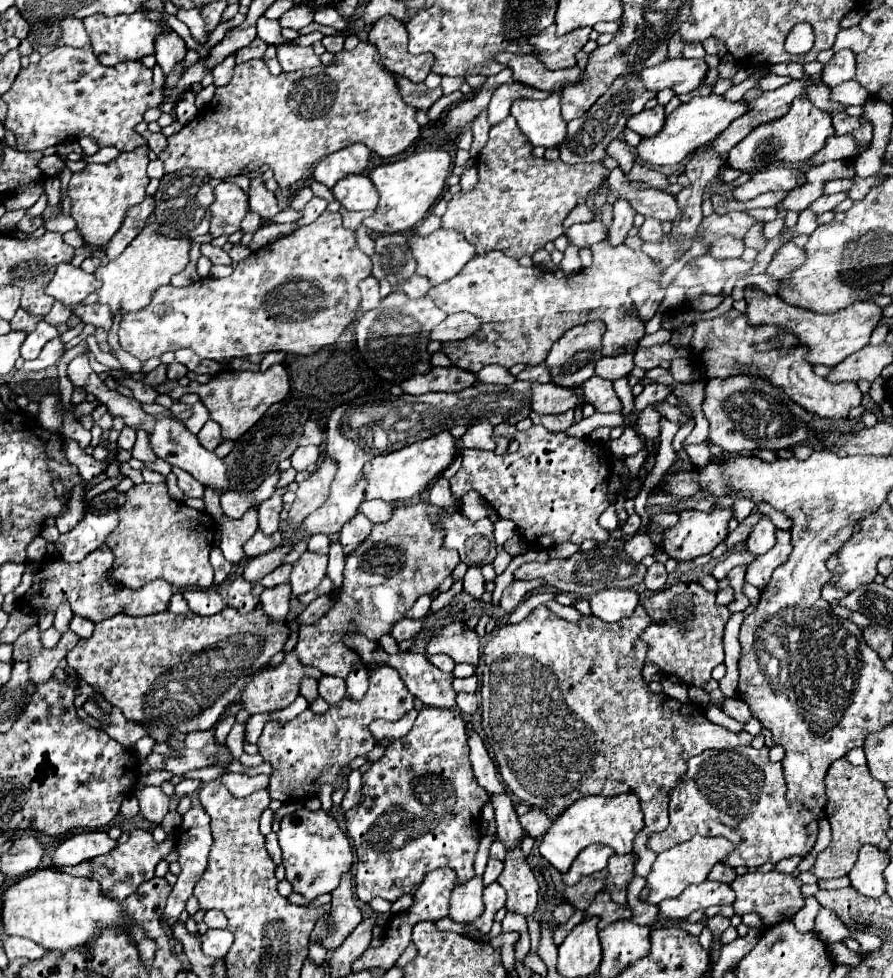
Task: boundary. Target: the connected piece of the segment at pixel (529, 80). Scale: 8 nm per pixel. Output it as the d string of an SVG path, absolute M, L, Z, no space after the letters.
M499 53L497 61L503 63L513 71L513 79L525 85L531 85L541 91L549 91L555 83L569 85L581 79L583 71L579 67L561 69L561 71L549 71L541 61L537 61L535 55L511 55L511 53Z

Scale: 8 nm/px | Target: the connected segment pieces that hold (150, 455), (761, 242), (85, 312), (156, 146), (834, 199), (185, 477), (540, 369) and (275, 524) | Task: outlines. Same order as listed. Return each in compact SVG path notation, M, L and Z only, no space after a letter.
M139 429L139 431L137 431L137 443L135 443L135 447L133 447L133 457L139 459L139 461L145 461L145 463L157 459L155 453L151 451L151 447L149 447L149 441L147 441L147 433L145 433L145 429Z
M763 223L753 225L753 229L749 229L749 233L745 233L743 243L745 243L745 247L753 247L755 251L761 251L767 243L767 237L763 235Z
M77 303L73 305L73 309L81 309L81 319L85 323L93 323L95 327L103 327L103 329L109 329L111 327L111 313L105 305L83 305L83 303Z
M145 131L143 133L143 137L145 137L145 141L147 141L147 145L149 145L149 149L151 151L155 151L157 155L165 149L165 145L167 145L167 139L165 139L165 135L163 133L151 133L151 131Z
M835 193L835 195L823 195L819 197L813 205L811 205L811 211L815 211L817 215L825 213L825 211L833 211L843 199L847 197L847 193Z
M173 467L173 473L177 475L177 481L179 481L179 487L181 491L187 495L187 497L203 497L203 485L199 481L193 481L193 477L189 477L189 473L185 473L183 469L177 469Z
M539 363L539 365L535 365L535 367L525 367L519 375L517 375L517 379L523 379L523 381L537 381L537 383L547 383L547 381L551 381L551 377L549 377L549 367L545 367L543 363Z
M275 489L275 493L259 505L259 529L265 535L273 535L279 531L279 513L283 509L283 489Z

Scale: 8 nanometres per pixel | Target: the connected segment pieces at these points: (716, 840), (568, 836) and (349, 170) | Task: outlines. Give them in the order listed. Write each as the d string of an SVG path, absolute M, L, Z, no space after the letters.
M695 835L691 841L675 845L671 849L659 853L657 861L653 863L653 869L651 869L649 877L647 877L647 887L651 889L651 893L647 897L647 903L659 905L665 899L677 897L685 887L689 887L693 883L695 885L703 883L707 879L707 875L711 873L711 869L717 863L721 863L733 849L735 849L735 845L725 837L701 837L701 835Z
M633 793L617 795L617 797L583 797L575 801L543 835L539 851L541 855L561 873L565 873L573 859L585 847L593 843L609 845L615 853L627 855L633 851L633 839L643 829L643 813L639 809L639 799Z
M355 143L355 145L349 145L341 151L335 151L331 155L327 155L313 171L313 177L315 181L327 185L329 189L333 189L333 185L347 177L347 175L359 175L365 171L367 163L369 163L369 157L371 157L371 151L361 145L361 143Z

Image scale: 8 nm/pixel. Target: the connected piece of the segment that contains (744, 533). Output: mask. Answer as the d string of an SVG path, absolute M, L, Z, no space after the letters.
M753 513L753 515L749 515L735 531L731 531L729 535L727 535L727 539L725 539L725 543L727 543L727 547L735 547L737 543L743 543L743 541L747 541L747 537L749 537L749 533L751 533L751 529L753 529L753 525L761 519L761 517L765 517L763 513Z

